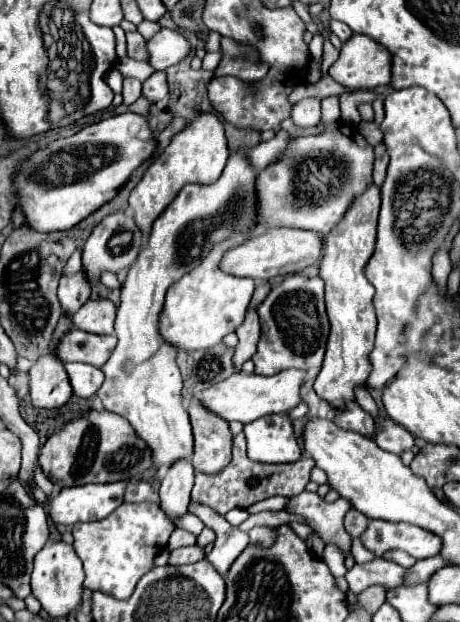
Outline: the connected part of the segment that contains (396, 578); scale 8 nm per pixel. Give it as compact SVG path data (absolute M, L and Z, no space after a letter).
M376 557L370 563L362 563L362 565L356 563L350 571L346 571L346 581L350 585L350 591L358 595L362 589L376 583L384 585L386 589L394 589L402 585L404 573L406 569L402 569L398 563L384 557Z

